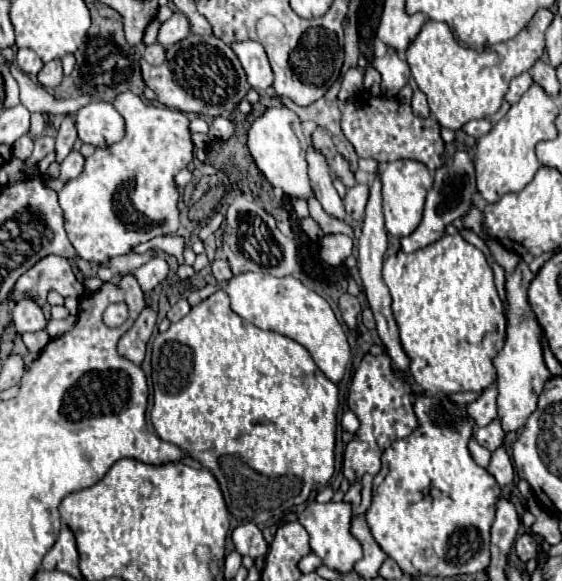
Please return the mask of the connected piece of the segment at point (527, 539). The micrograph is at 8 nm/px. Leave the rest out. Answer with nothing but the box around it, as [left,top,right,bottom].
[516,533,538,561]

